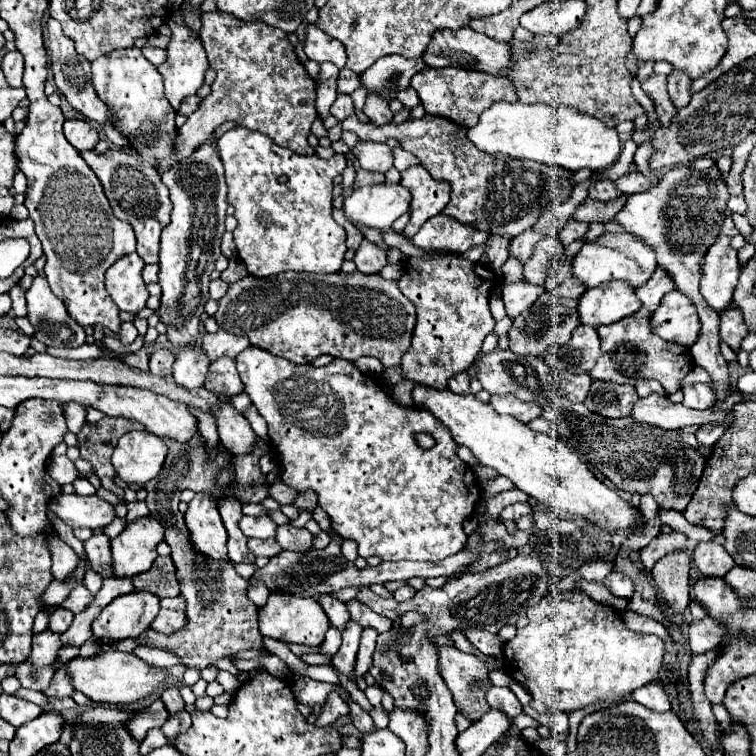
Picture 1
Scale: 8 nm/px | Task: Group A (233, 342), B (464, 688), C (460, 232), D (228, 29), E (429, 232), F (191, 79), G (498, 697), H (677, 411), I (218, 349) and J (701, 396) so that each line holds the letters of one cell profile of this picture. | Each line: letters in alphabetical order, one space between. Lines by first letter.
A I
B
C E
D
F
G
H
J

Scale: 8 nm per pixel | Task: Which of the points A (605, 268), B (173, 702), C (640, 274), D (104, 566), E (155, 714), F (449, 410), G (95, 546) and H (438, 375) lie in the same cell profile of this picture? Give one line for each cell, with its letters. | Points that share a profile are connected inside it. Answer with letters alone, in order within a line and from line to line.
A C
B
D G
E
F
H

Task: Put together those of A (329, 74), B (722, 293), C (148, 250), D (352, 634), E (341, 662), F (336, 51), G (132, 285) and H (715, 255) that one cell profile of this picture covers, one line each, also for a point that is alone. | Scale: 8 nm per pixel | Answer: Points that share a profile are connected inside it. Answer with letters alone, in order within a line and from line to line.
A
B H
C
D E
F
G

